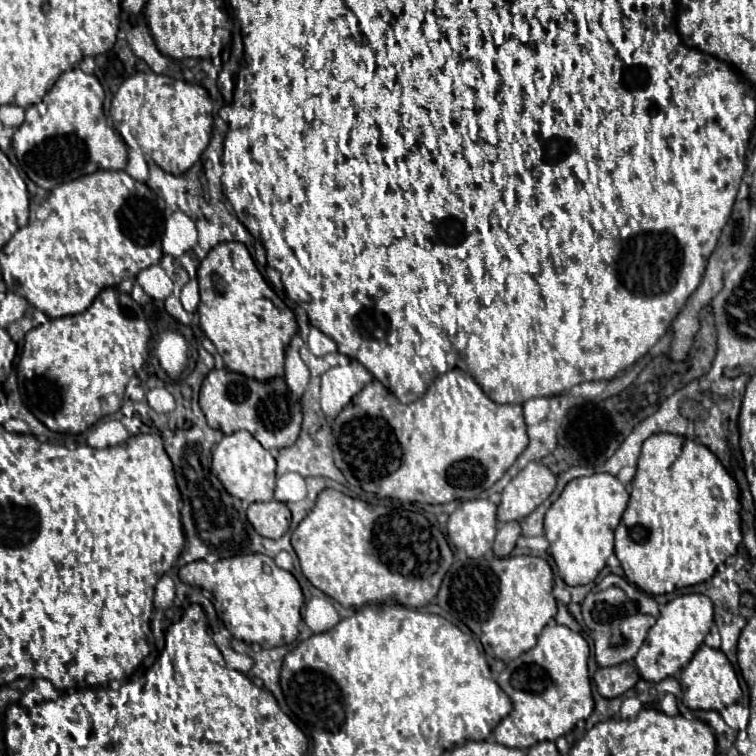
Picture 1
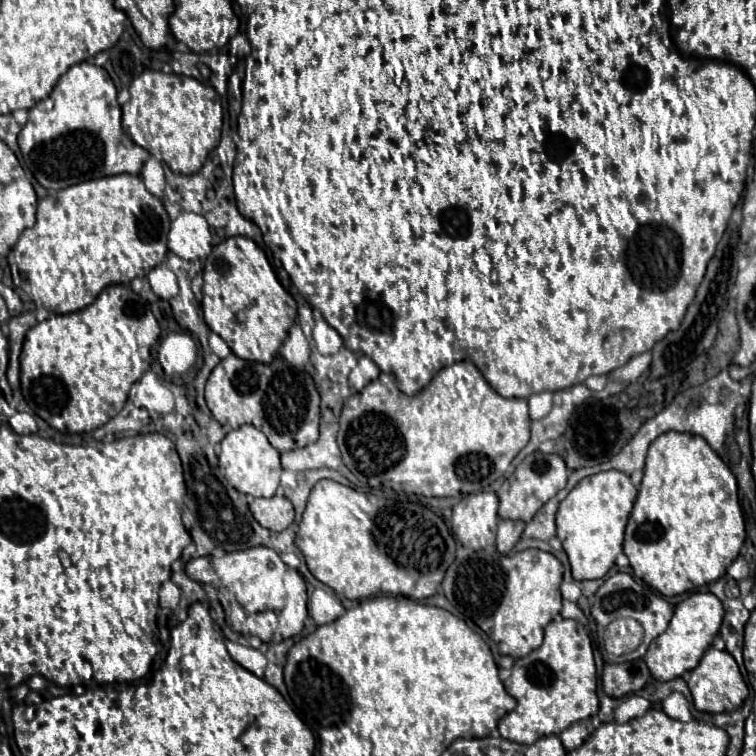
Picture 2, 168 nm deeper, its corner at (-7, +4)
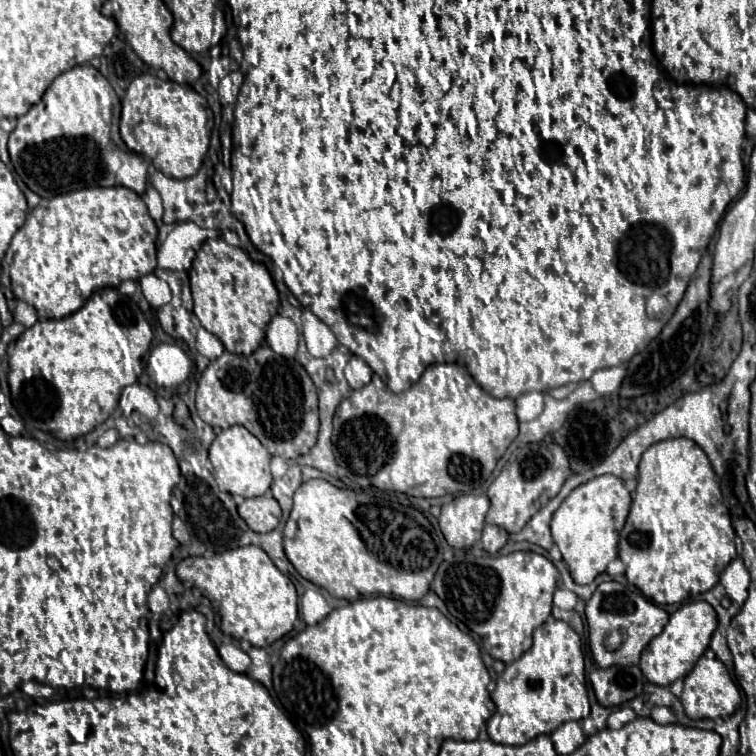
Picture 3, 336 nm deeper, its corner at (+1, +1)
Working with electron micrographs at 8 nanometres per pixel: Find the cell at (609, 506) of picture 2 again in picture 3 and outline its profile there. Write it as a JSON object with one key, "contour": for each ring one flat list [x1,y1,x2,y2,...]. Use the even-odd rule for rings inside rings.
{"contour":[[599,475,571,491,551,519,553,541,575,583,587,585,617,557,617,541,631,507,631,495,615,475]]}

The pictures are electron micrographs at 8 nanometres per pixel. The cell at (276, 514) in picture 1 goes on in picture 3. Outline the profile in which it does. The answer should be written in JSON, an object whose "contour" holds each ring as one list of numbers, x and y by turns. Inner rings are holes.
{"contour":[[263,495,255,499,245,499,239,505,239,515,255,533,267,533,279,525,281,507,273,497]]}

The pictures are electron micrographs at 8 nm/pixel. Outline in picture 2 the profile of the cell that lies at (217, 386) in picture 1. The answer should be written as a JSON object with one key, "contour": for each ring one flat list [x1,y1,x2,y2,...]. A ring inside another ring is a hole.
{"contour":[[229,354,211,372,207,386,205,386,205,400,207,400,207,408,211,410,211,414,217,422,221,422,223,426,229,424,231,428,239,428,243,424,253,424,267,436,267,440,279,452,309,446,319,438,319,392,313,384,313,378,307,372,295,370,281,356,275,356,273,362,269,362,269,364,261,364,261,362,247,362,247,360,237,358,235,354]]}

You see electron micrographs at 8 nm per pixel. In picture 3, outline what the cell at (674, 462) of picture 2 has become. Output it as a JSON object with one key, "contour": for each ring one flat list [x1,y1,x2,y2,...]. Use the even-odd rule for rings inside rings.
{"contour":[[685,437,651,445,641,457,633,505,619,535,619,559,627,567,627,581,657,605,681,603,697,599,717,585,719,575,735,557,735,529,731,525,729,507,725,505,721,485,703,449]]}

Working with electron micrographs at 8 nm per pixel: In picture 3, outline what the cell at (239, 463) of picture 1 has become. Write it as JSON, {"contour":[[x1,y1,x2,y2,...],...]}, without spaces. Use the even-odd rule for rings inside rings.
{"contour":[[233,425,221,435,215,437,215,441,209,447,209,461,213,465,213,477,221,491,227,491,231,495,241,497,261,497,271,487,271,471,269,471,269,453,261,445,257,437,253,437,243,425]]}

